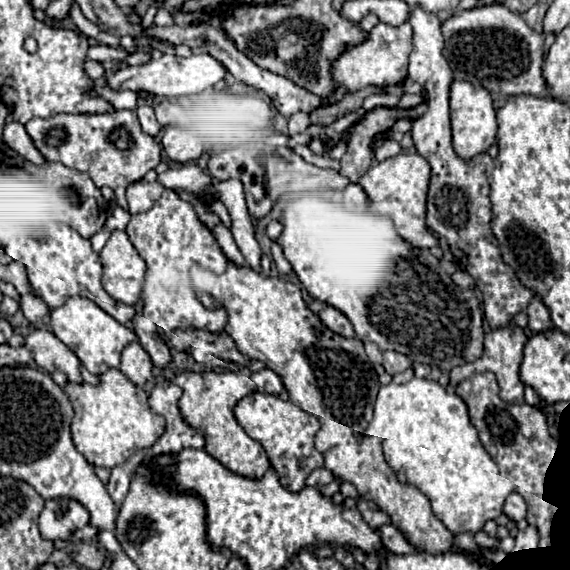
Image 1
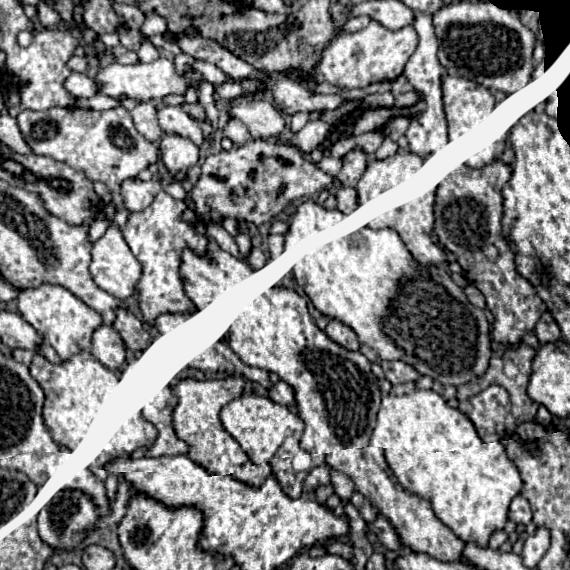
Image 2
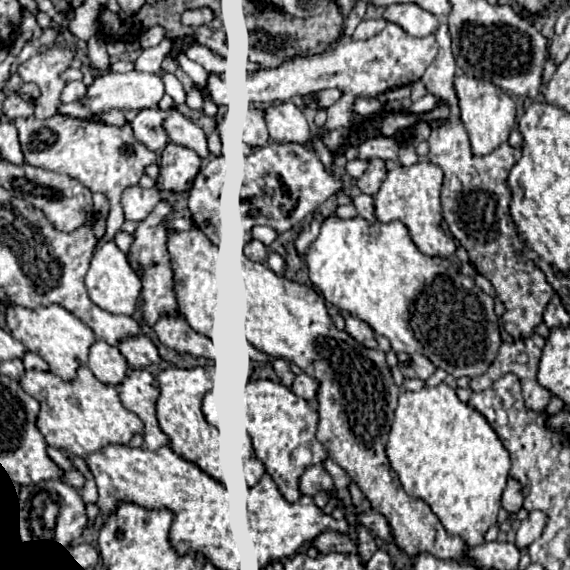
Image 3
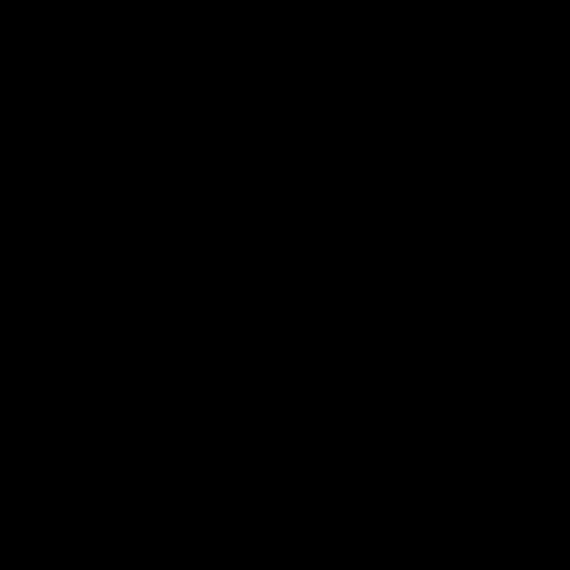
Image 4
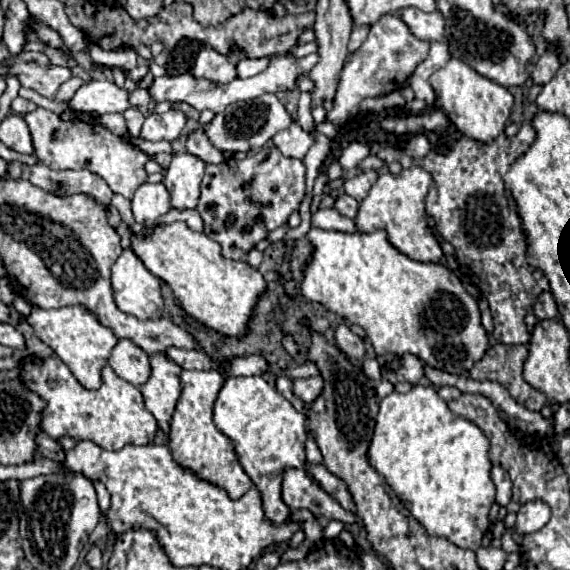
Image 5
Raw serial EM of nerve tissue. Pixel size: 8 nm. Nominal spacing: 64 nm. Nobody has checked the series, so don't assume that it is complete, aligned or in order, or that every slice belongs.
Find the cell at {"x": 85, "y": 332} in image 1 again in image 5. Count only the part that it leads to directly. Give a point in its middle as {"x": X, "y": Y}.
{"x": 73, "y": 333}

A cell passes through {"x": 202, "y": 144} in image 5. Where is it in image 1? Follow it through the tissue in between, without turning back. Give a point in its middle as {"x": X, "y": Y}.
{"x": 167, "y": 113}

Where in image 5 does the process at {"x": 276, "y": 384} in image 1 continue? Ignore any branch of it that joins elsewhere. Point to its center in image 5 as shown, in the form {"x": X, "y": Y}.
{"x": 307, "y": 391}

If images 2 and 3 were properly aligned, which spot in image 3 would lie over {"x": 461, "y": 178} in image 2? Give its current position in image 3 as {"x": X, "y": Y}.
{"x": 467, "y": 167}

